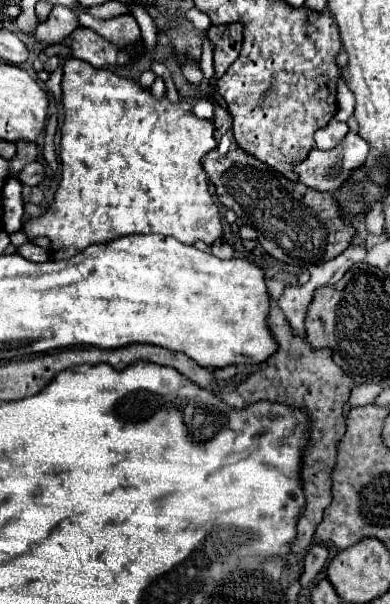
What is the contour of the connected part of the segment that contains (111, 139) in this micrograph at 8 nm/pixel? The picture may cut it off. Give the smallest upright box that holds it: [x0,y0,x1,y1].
[24,57,220,259]

